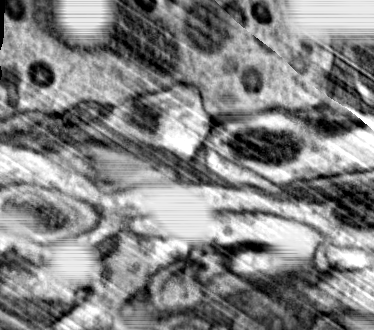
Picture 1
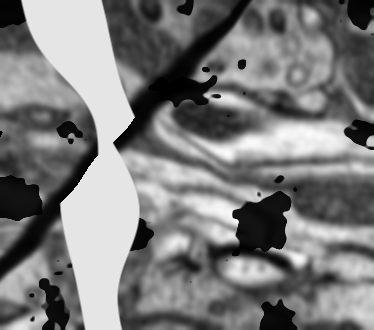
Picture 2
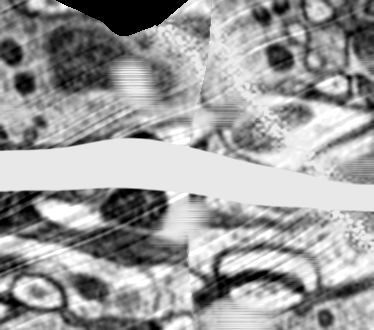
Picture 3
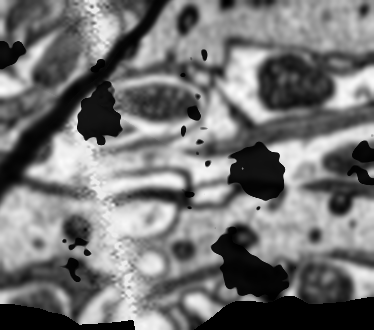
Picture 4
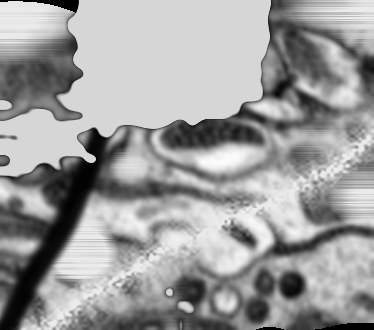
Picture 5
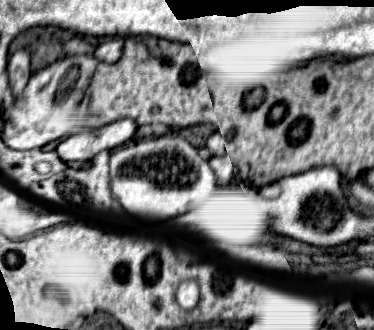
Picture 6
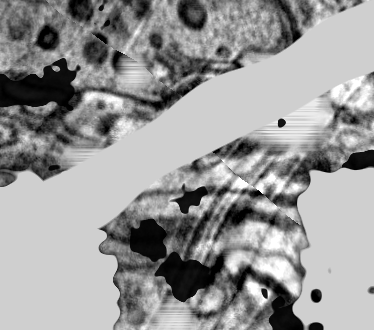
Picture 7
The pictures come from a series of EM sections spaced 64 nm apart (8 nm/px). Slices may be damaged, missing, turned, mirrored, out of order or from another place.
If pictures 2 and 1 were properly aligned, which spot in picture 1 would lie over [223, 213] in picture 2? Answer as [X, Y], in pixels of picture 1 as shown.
[268, 232]

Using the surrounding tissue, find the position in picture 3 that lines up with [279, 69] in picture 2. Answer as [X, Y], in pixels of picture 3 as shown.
[294, 58]

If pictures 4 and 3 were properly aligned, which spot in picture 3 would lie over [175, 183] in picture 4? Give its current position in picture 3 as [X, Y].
[232, 267]

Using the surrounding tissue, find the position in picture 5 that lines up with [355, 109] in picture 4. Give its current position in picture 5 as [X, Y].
[26, 218]

